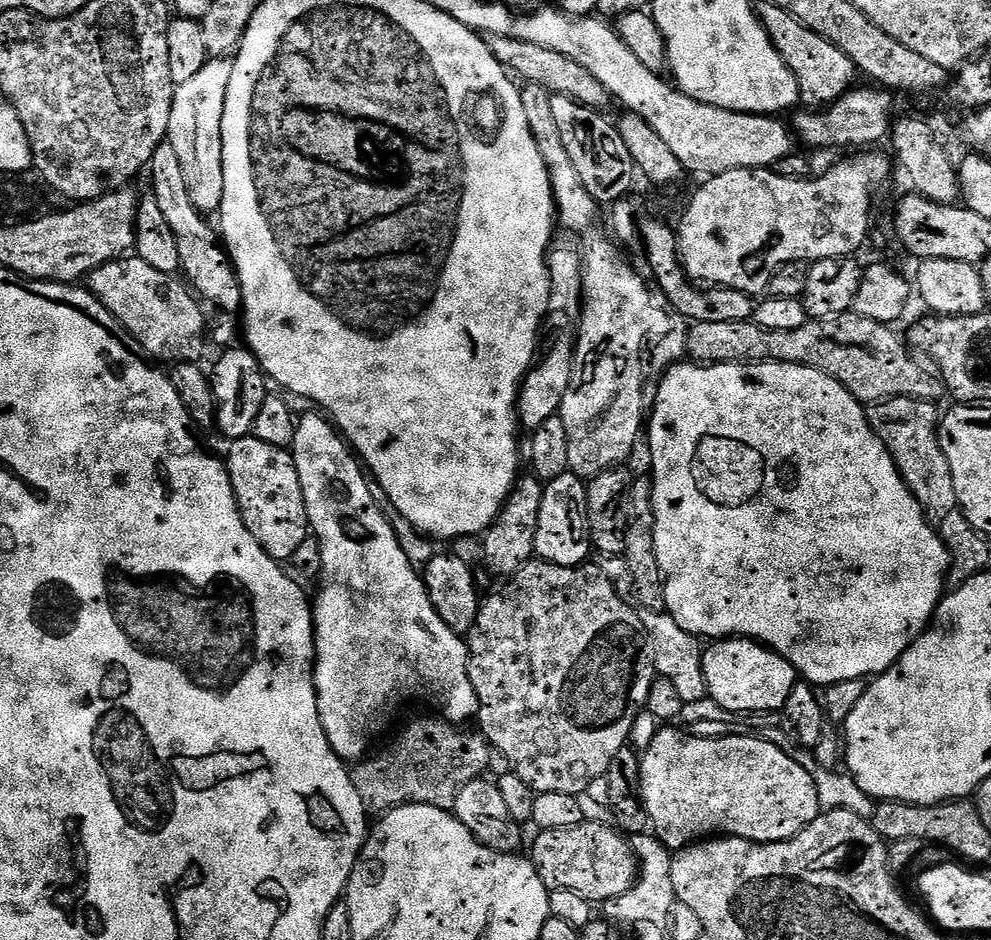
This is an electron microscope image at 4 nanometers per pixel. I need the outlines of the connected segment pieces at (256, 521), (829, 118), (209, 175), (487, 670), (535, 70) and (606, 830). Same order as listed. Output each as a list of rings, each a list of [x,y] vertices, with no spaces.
[[[254,435],[233,440],[227,445],[226,463],[234,498],[246,522],[246,530],[254,534],[254,542],[266,550],[274,559],[291,561],[292,555],[304,539],[310,536],[308,511],[302,494],[302,482],[298,482],[298,470],[294,458],[287,448],[270,446]]]
[[[880,86],[868,87],[872,88],[849,90],[845,96],[838,97],[832,104],[819,110],[797,111],[790,124],[799,143],[801,140],[808,148],[848,148],[853,144],[853,149],[860,150],[865,146],[879,145],[876,144],[879,140],[887,141],[894,123],[893,93]]]
[[[212,58],[207,64],[186,82],[175,85],[172,92],[172,109],[170,110],[170,126],[167,143],[174,146],[178,153],[178,162],[182,162],[182,175],[186,178],[186,190],[190,190],[190,202],[202,214],[219,213],[222,194],[224,193],[224,167],[222,166],[222,114],[226,106],[226,90],[230,86],[232,60],[228,58]]]
[[[533,558],[521,566],[497,592],[483,597],[480,613],[474,626],[468,631],[466,643],[468,646],[468,673],[470,682],[476,691],[480,703],[478,713],[479,731],[485,740],[497,753],[500,752],[508,759],[507,767],[526,782],[538,794],[553,792],[554,794],[570,794],[577,797],[587,792],[590,782],[594,778],[607,776],[610,762],[614,762],[614,754],[622,750],[629,743],[632,736],[632,727],[636,724],[640,712],[645,711],[650,686],[656,681],[658,669],[656,667],[656,650],[652,646],[652,638],[648,635],[648,626],[645,617],[631,603],[620,597],[617,585],[595,563],[585,562],[575,568],[574,566],[558,566],[539,558]]]
[[[486,34],[482,37],[482,43],[487,46],[490,54],[494,54],[497,65],[507,68],[509,73],[515,74],[521,81],[529,80],[532,83],[529,85],[545,93],[552,96],[565,96],[582,106],[597,110],[607,109],[607,104],[610,104],[606,86],[602,86],[602,82],[598,82],[598,78],[594,78],[590,70],[578,66],[574,58],[566,58],[566,54],[546,50],[546,46],[534,46],[534,42],[518,42],[510,38],[502,38],[498,34]]]
[[[585,822],[566,830],[537,831],[535,835],[530,859],[550,890],[574,890],[590,901],[605,902],[626,894],[636,884],[636,853],[615,827]]]

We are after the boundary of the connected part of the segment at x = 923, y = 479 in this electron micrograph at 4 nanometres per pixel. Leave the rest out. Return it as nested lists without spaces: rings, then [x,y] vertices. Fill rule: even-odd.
[[[890,398],[869,404],[866,408],[868,424],[876,437],[886,446],[894,458],[900,476],[906,482],[910,494],[922,506],[927,520],[938,522],[946,514],[957,511],[954,494],[954,474],[950,474],[950,462],[942,454],[940,445],[940,421],[942,412],[933,401],[918,398]]]

